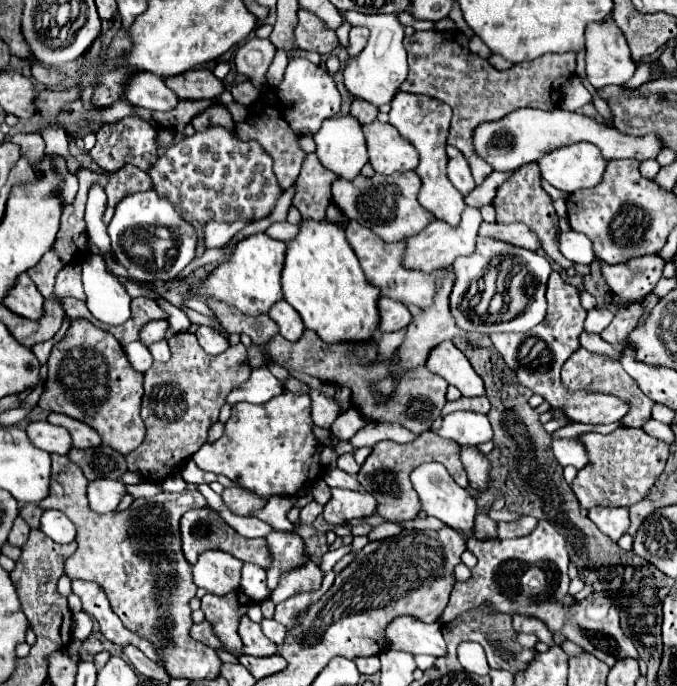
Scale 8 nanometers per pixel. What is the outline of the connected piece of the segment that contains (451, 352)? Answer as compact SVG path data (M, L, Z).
M446 340L434 346L424 364L430 372L442 376L448 384L456 386L462 396L482 396L484 384L482 378L474 372L468 358L454 346L454 342Z

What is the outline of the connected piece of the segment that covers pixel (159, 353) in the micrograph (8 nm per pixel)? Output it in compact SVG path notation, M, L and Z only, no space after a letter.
M160 340L160 342L150 344L148 350L150 350L152 358L158 360L158 362L166 362L170 358L170 348L168 348L168 342L166 340Z

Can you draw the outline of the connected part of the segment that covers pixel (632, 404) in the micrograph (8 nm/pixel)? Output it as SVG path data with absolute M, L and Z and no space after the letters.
M584 348L576 350L562 366L562 384L566 390L576 392L576 390L586 390L586 392L602 392L602 394L612 394L628 404L628 414L620 420L620 426L644 426L648 420L652 420L652 408L654 402L638 388L634 378L630 378L622 364L618 360L610 360L608 356L598 356L592 354Z

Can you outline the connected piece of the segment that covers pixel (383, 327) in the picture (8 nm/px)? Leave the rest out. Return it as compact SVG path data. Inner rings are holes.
M384 296L378 300L378 312L380 312L378 332L400 330L400 328L408 326L410 320L412 320L412 316L410 316L406 306L402 306L400 302L394 302L390 298L384 298Z

